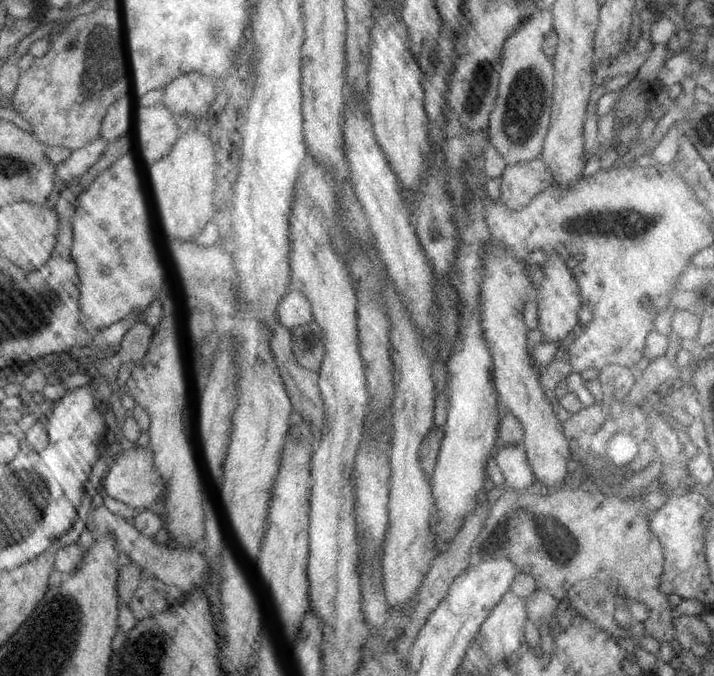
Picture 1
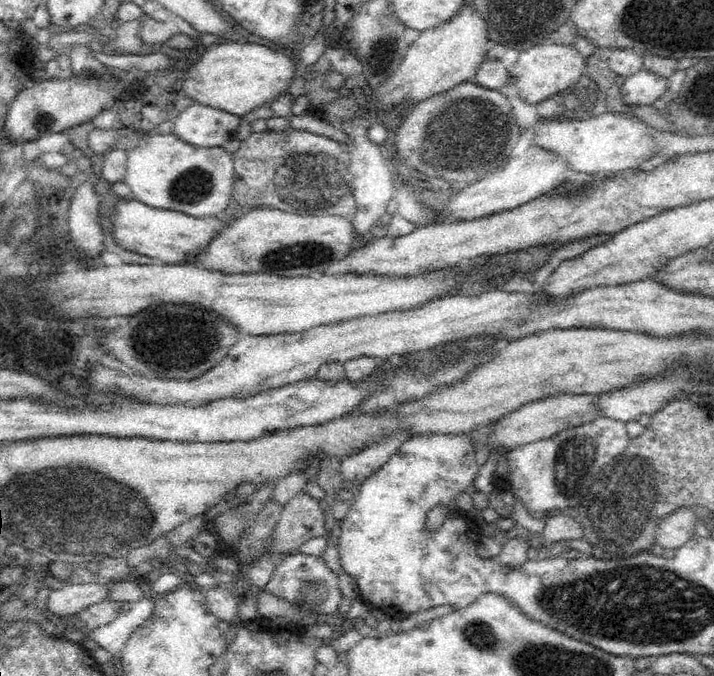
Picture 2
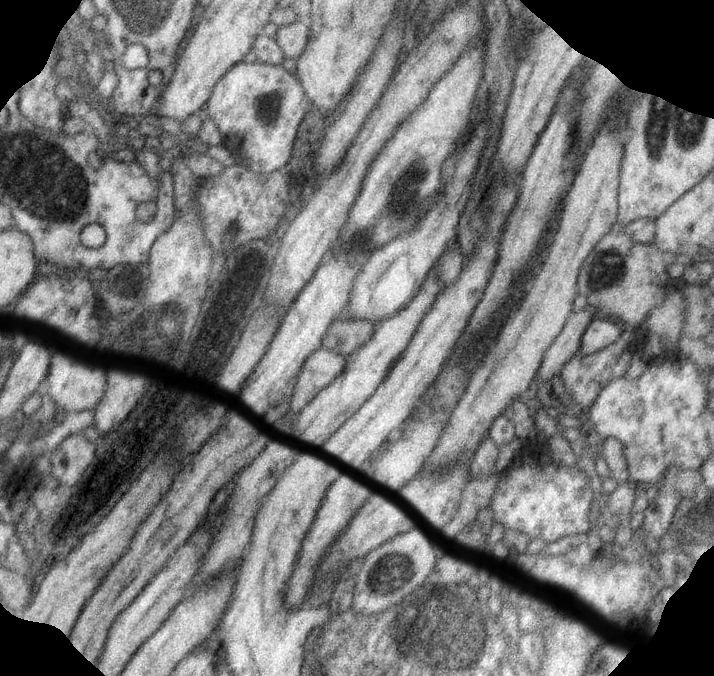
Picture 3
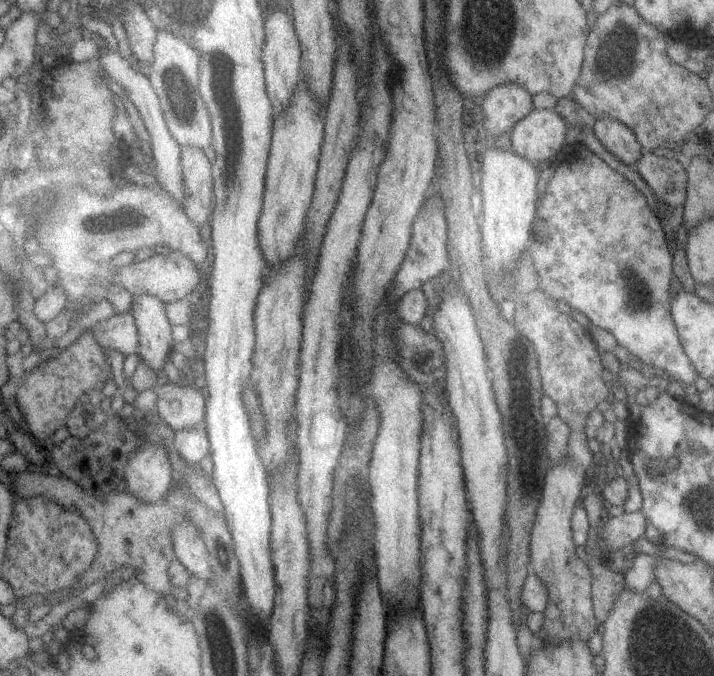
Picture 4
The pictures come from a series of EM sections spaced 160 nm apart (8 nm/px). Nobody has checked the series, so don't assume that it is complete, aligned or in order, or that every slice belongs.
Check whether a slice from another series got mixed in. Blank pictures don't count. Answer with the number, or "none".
none

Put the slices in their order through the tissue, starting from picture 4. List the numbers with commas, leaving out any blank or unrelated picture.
4, 1, 3, 2

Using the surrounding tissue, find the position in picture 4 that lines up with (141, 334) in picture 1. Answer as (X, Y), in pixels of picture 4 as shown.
(598, 342)

